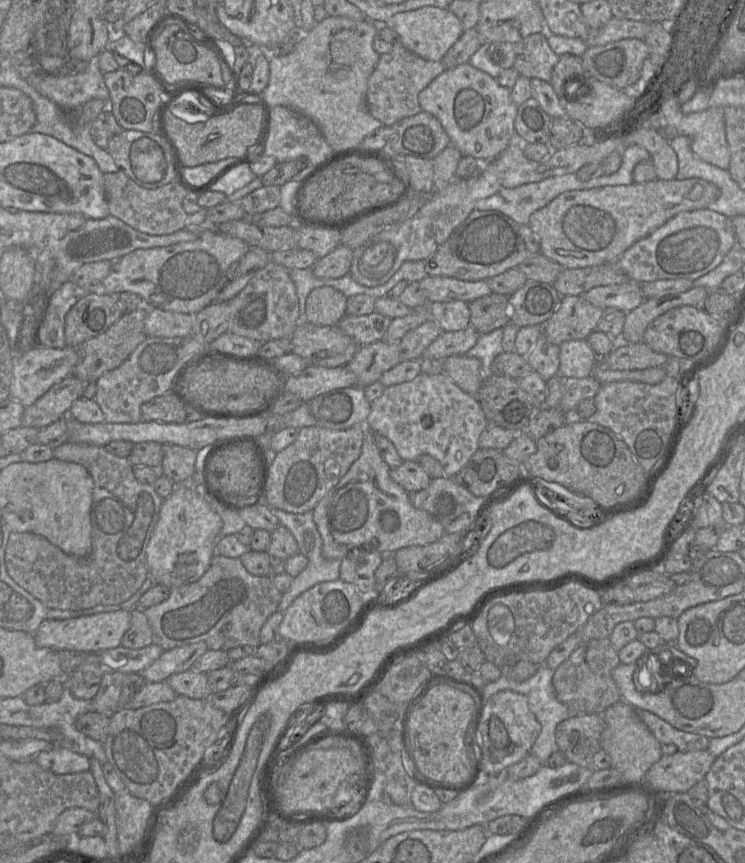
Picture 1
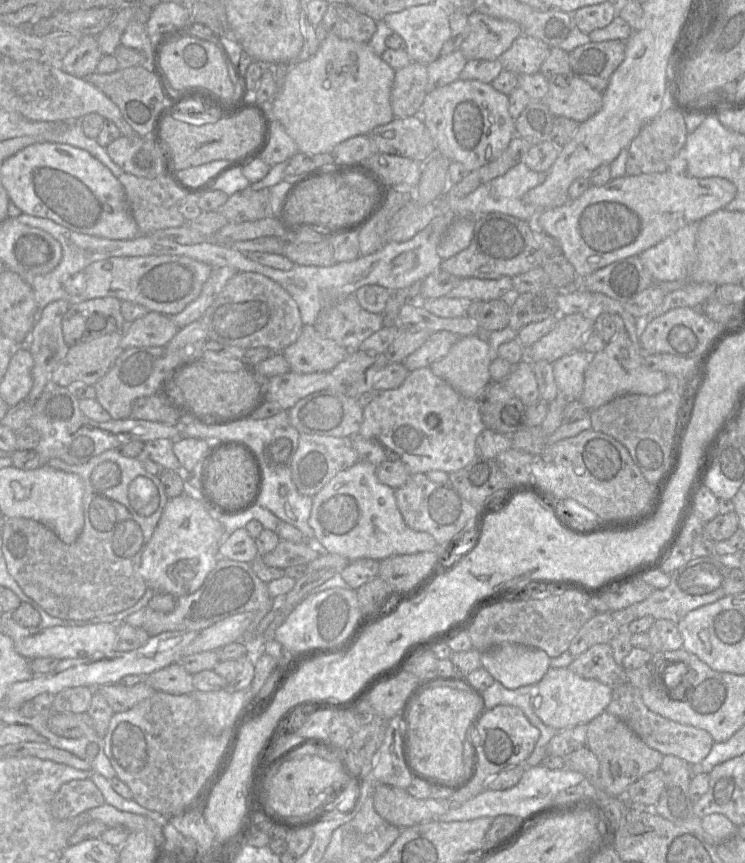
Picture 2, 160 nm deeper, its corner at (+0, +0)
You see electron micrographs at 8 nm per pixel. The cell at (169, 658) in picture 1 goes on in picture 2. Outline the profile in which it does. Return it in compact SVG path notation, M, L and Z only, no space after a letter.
M239 613L227 617L200 631L197 637L184 648L183 656L203 651L215 651L239 641L253 621L254 615L251 613Z

